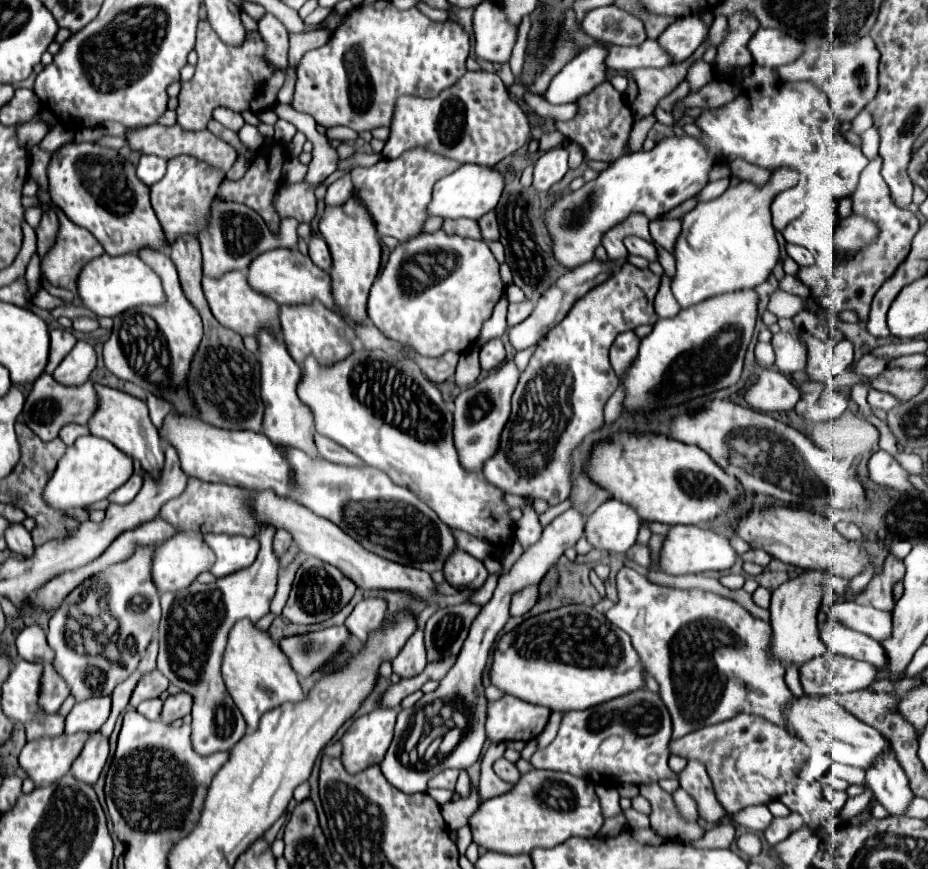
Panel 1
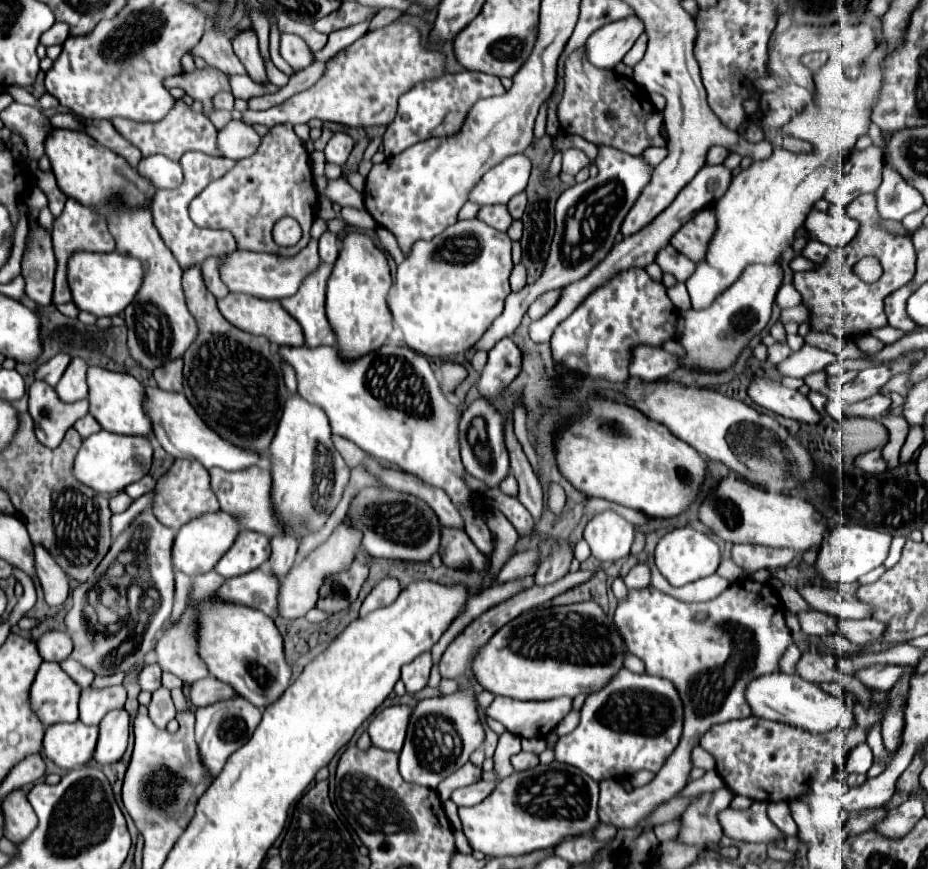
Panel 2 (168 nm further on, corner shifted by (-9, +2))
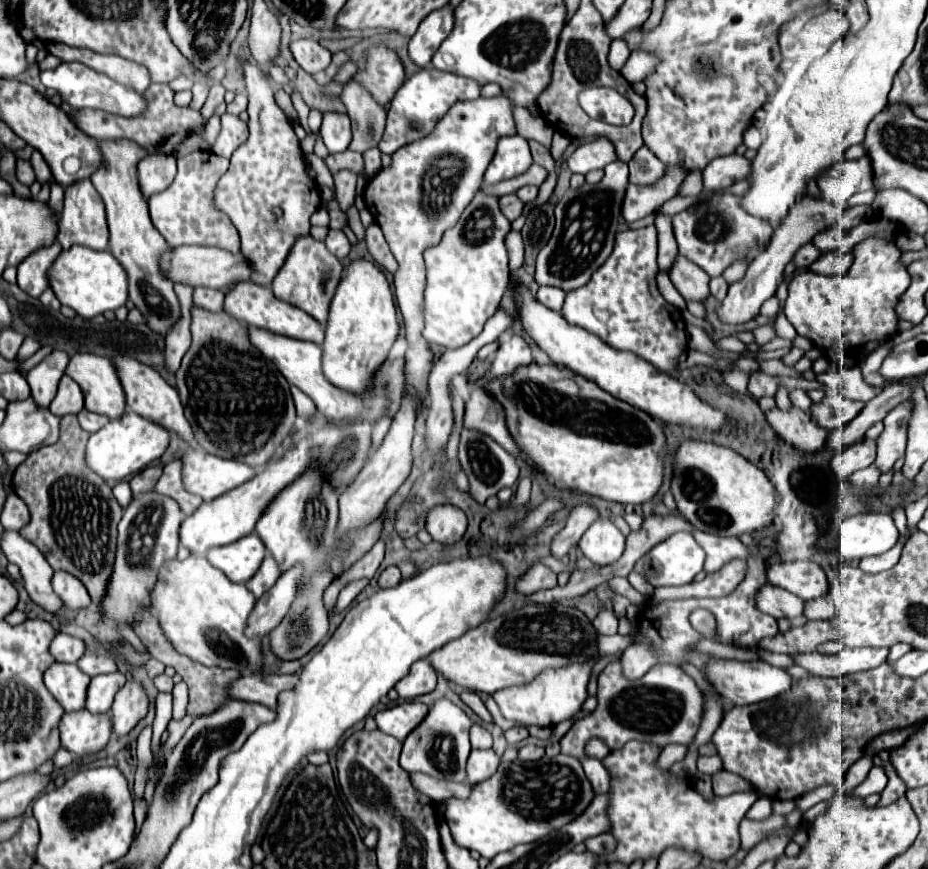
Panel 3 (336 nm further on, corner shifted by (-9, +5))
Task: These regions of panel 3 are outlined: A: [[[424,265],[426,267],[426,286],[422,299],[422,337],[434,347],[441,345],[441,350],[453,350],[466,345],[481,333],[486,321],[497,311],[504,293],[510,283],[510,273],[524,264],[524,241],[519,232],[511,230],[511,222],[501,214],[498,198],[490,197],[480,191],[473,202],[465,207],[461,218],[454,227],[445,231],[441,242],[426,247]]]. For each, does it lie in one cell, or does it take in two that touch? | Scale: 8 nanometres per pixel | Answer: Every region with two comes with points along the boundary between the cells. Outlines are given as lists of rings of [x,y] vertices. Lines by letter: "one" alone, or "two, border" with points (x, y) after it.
A: two, border (510, 229), (504, 239), (510, 272)

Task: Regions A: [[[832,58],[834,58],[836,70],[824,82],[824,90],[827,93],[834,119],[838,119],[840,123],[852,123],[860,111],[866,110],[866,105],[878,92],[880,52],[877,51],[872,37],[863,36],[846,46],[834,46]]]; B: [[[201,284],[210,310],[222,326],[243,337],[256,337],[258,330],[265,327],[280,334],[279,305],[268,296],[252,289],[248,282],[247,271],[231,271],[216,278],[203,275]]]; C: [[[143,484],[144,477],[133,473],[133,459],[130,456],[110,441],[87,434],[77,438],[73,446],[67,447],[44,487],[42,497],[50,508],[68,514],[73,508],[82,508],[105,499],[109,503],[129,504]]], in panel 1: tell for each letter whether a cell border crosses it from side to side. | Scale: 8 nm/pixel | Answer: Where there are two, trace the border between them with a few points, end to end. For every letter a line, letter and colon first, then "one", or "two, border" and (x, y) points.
A: one
B: one
C: two, border (133, 473), (120, 485), (108, 498)

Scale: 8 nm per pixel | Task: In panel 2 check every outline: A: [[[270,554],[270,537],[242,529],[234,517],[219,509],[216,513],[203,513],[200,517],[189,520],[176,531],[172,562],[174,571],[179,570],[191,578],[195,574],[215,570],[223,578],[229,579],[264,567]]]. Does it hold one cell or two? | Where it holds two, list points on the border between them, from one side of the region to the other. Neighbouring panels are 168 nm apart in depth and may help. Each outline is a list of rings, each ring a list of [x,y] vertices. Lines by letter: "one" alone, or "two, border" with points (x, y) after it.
A: two, border (242, 529), (216, 562), (214, 569)

